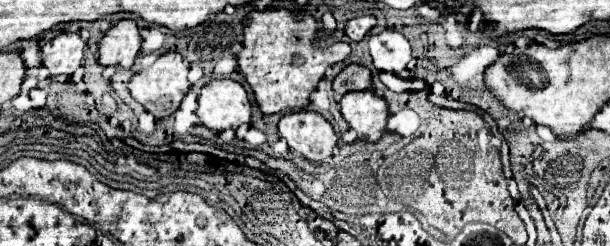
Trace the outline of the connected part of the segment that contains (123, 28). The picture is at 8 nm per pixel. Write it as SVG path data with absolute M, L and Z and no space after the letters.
M120 20L112 26L100 46L98 46L98 62L102 66L122 66L130 68L140 52L140 34L134 20Z

